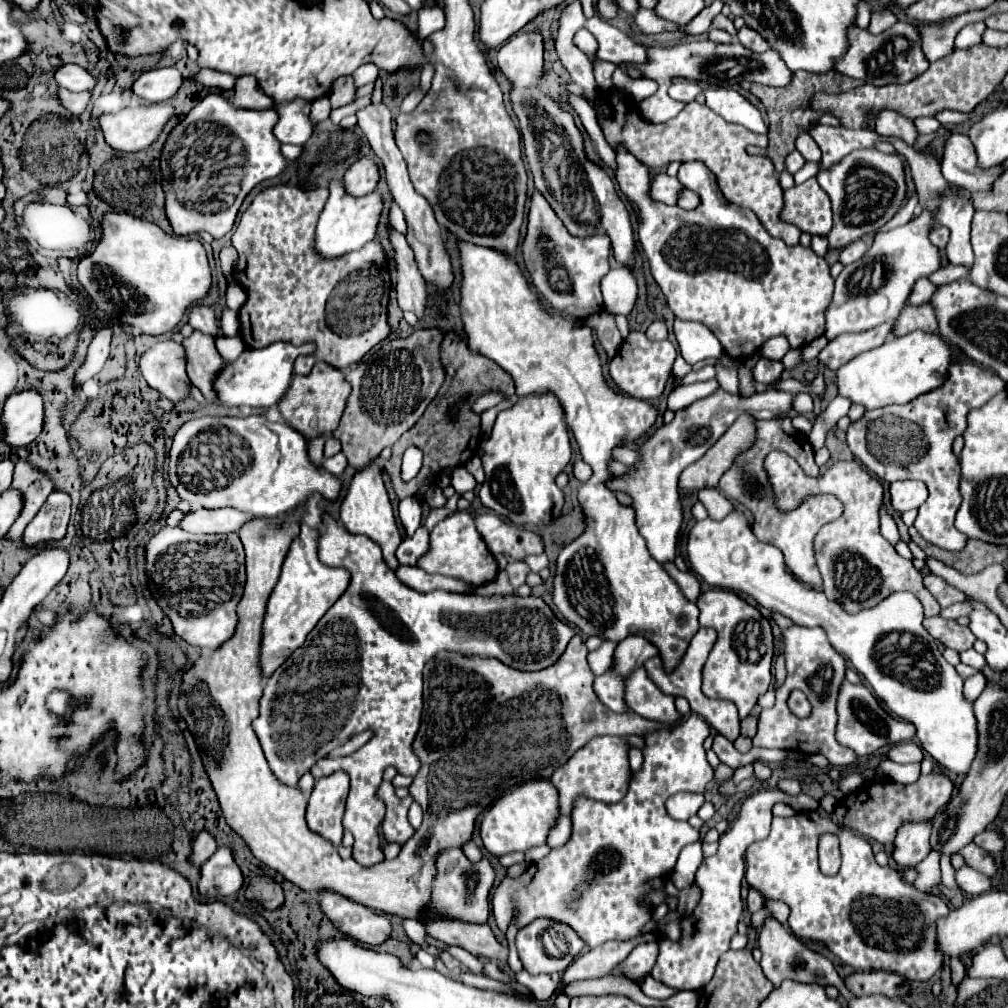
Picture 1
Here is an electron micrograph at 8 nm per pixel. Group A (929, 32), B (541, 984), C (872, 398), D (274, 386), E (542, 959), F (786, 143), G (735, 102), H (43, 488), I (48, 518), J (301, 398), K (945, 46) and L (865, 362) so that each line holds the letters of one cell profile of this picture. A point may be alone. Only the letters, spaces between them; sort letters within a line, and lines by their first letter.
A K
B
C L
D
E
F
G
H
I
J

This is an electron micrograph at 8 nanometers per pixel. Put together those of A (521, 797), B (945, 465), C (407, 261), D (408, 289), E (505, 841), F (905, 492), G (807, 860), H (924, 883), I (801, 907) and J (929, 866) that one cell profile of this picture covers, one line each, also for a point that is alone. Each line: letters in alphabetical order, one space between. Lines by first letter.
A E
B
C D
F
G I
H J

